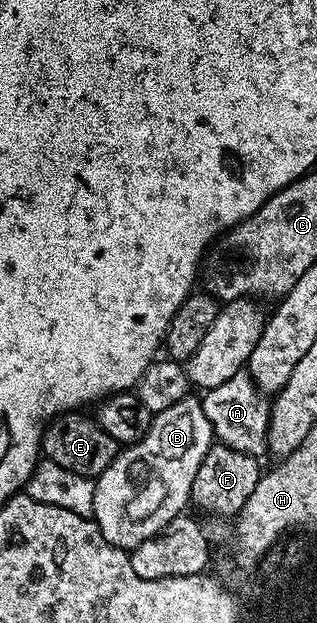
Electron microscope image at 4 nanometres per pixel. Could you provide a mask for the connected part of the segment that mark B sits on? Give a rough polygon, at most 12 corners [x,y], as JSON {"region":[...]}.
{"region":[[188,394],[95,480],[93,519],[141,546],[192,503],[213,443]]}

